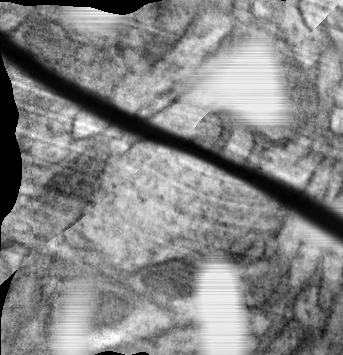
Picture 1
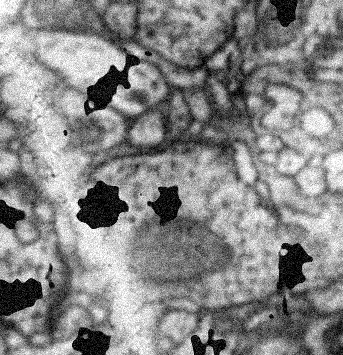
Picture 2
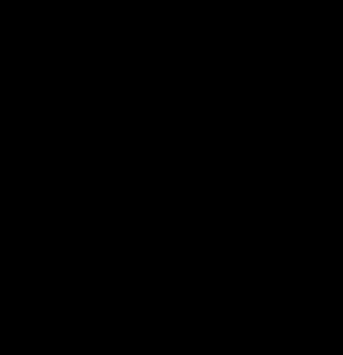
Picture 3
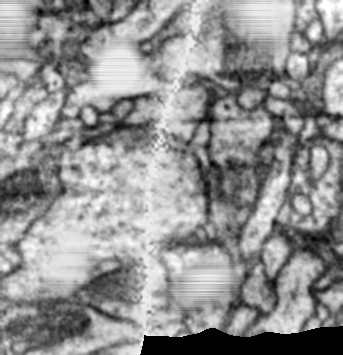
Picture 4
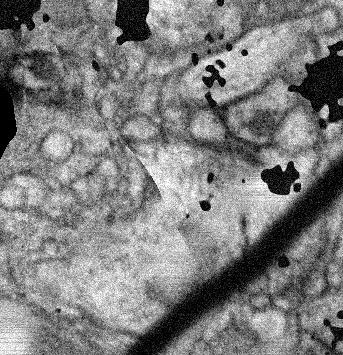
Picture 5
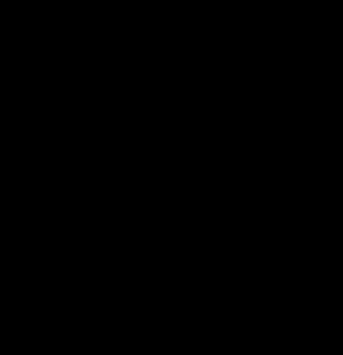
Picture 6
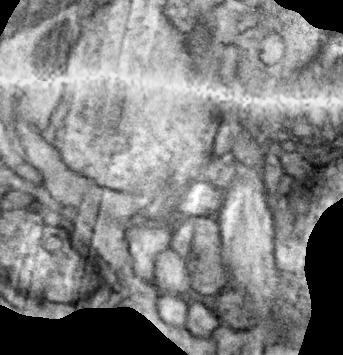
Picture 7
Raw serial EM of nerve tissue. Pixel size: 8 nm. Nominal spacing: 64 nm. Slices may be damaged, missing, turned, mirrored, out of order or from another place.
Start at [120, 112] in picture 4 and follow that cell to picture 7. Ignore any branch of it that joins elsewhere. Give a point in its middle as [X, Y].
[247, 151]

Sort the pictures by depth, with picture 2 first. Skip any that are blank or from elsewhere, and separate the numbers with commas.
2, 5, 7, 1, 4

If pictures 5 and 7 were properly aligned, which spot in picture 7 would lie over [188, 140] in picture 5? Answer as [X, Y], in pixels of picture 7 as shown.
[199, 176]

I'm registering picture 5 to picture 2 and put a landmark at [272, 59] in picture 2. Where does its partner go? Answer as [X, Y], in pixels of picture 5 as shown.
[73, 43]

